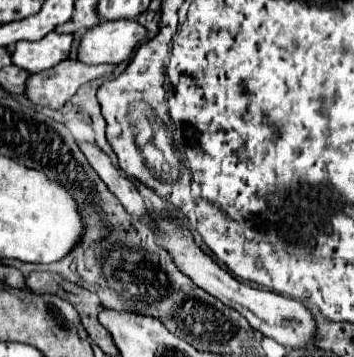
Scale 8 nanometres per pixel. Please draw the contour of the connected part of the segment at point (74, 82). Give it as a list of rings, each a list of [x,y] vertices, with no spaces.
[[[62,60],[46,72],[32,74],[26,80],[24,94],[32,104],[58,110],[82,84],[110,74],[110,70],[114,70],[114,66],[86,66],[78,60]]]

